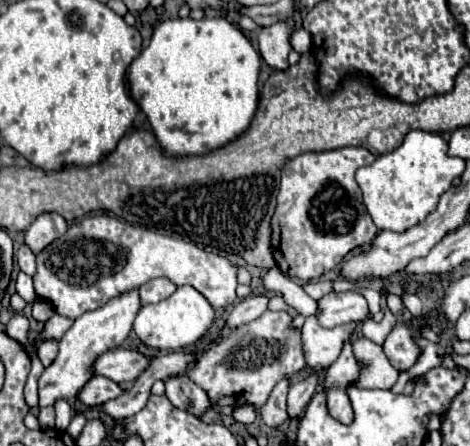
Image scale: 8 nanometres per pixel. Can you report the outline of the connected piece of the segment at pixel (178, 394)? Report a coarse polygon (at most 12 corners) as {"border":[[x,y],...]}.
{"border":[[185,374],[165,380],[175,408],[201,418],[211,408],[207,392]]}

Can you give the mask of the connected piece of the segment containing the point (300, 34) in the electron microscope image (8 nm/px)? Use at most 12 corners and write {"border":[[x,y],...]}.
{"border":[[295,28],[289,44],[295,52],[311,50],[311,36],[303,28]]}

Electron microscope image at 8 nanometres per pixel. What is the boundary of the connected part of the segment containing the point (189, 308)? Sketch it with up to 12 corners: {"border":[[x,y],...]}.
{"border":[[193,286],[143,306],[133,330],[149,348],[195,344],[213,308]]}

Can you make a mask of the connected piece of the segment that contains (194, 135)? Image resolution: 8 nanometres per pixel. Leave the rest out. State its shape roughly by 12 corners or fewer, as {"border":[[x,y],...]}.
{"border":[[225,18],[155,28],[127,84],[163,154],[249,128],[259,52]]}

